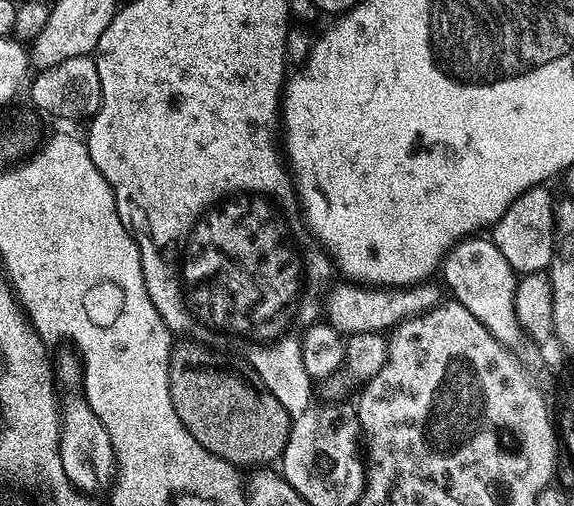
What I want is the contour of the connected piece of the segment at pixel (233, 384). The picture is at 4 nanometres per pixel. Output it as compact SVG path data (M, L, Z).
M193 343L178 344L173 346L170 355L170 394L172 407L176 415L180 415L180 423L184 423L192 439L196 439L196 443L212 455L235 467L266 467L277 462L285 451L291 433L289 413L280 399L276 399L276 395L266 397L269 389L264 393L254 393L246 381L234 381L234 377L226 377L226 373L222 373L222 377L214 377L214 369L206 369L206 361L210 361L206 351Z

